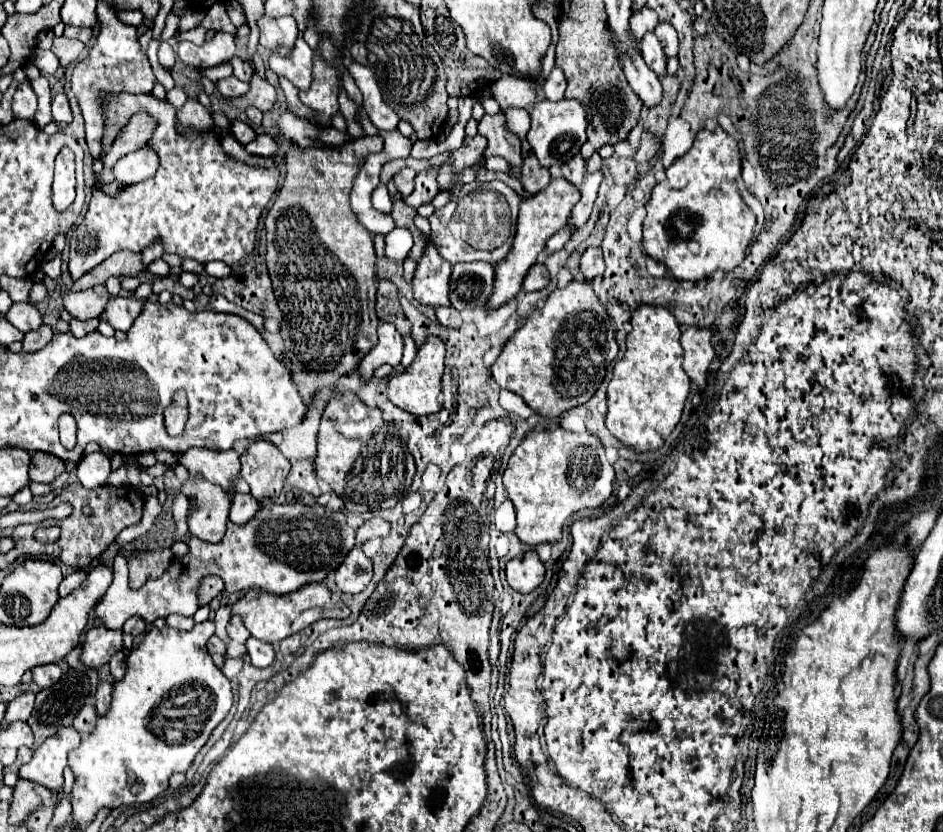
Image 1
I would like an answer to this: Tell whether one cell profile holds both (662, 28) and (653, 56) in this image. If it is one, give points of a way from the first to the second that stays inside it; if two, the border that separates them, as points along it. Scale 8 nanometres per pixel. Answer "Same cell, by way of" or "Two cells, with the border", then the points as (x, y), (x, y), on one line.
Two cells, with the border (654, 31), (654, 34), (656, 35), (656, 38), (661, 42), (664, 54), (666, 54), (667, 57)

